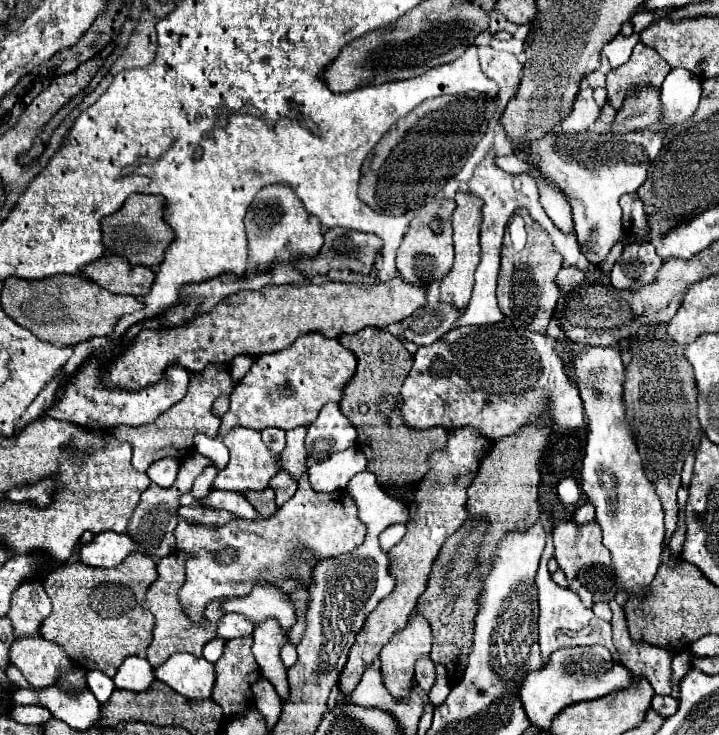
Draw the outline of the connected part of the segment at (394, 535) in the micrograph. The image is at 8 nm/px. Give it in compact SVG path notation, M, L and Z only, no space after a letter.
M394 524L392 526L389 526L382 532L382 534L380 534L380 548L382 548L384 552L388 552L390 548L400 542L405 532L405 524Z

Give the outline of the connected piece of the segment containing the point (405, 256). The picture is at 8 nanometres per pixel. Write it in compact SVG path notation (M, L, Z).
M436 198L428 202L420 214L410 222L408 232L404 234L404 240L398 248L396 256L396 268L402 276L402 280L410 284L422 284L428 286L436 280L442 280L448 270L452 268L454 260L454 244L452 244L452 212L456 208L454 200Z

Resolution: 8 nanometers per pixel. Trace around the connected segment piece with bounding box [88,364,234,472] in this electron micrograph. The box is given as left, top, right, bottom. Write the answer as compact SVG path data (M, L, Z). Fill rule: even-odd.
M212 364L212 366L206 366L206 370L202 370L200 374L190 374L186 396L180 402L172 404L164 414L160 414L156 422L144 424L144 426L114 426L114 430L88 430L88 432L96 434L100 440L118 438L120 442L132 444L134 448L132 464L138 472L146 472L150 464L156 460L162 460L162 458L182 460L190 456L194 452L194 438L198 434L216 438L220 430L220 416L212 412L212 406L220 396L230 396L232 390L234 390L234 380L230 376L230 366Z

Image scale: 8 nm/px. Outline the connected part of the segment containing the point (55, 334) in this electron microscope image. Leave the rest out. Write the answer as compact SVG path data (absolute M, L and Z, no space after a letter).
M56 274L44 280L22 280L16 276L6 278L2 288L2 308L14 322L28 328L40 340L54 346L76 346L94 336L112 334L116 322L124 314L142 310L144 304L136 296L116 296L82 274Z

